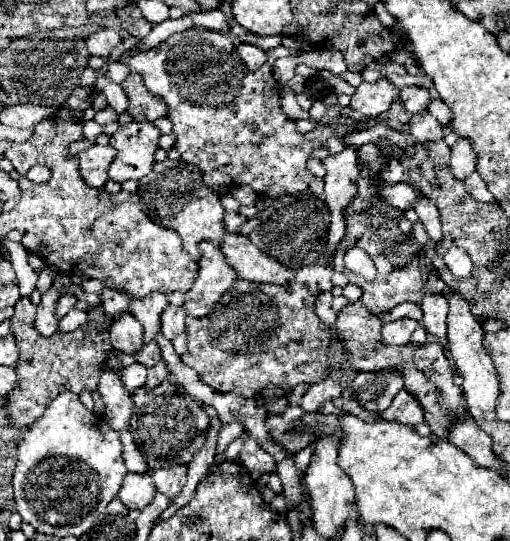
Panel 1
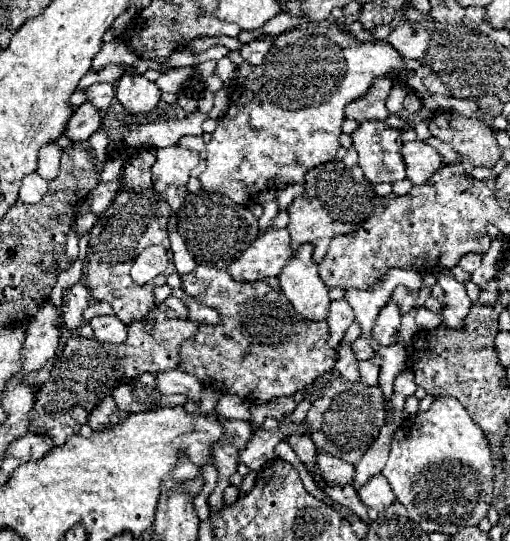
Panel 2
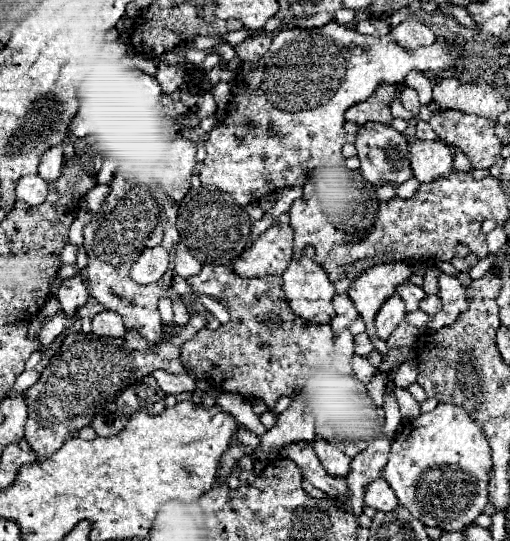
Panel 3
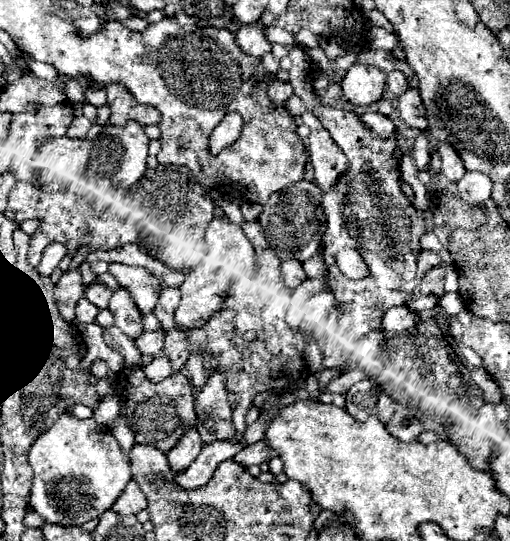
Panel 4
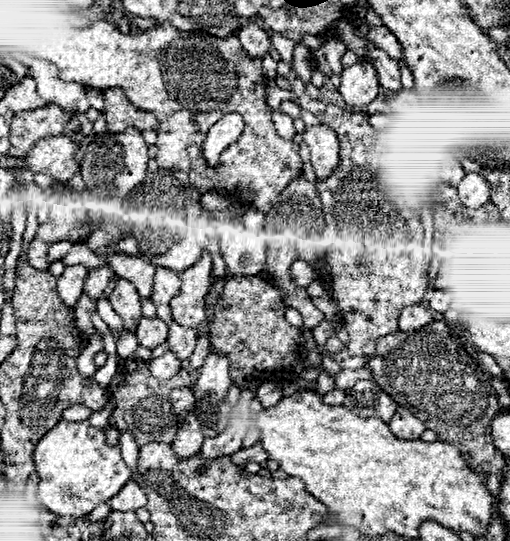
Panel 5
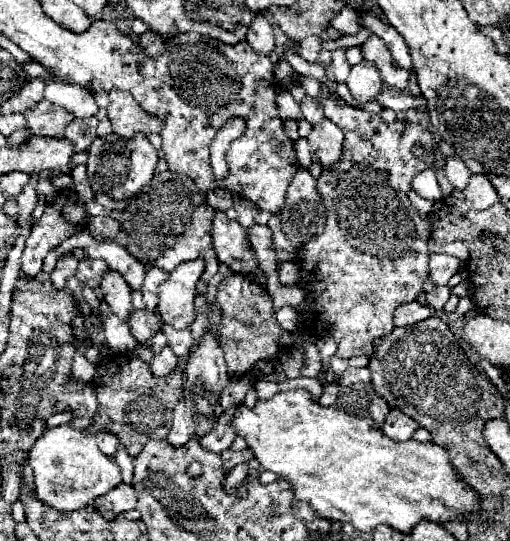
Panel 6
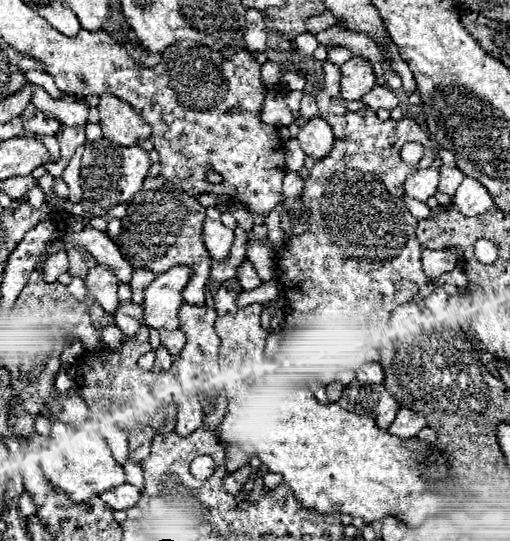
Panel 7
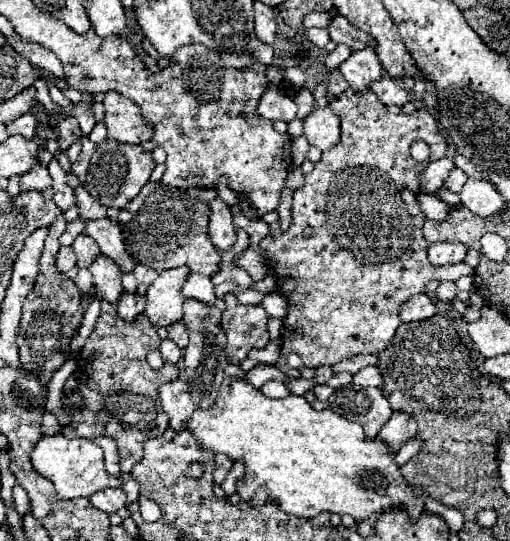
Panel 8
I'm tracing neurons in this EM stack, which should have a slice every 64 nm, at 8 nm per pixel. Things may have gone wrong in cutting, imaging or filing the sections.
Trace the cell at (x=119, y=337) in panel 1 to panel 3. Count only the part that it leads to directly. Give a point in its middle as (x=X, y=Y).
(x=386, y=320)

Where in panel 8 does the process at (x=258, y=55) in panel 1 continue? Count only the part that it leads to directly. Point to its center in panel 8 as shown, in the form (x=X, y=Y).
(x=264, y=15)

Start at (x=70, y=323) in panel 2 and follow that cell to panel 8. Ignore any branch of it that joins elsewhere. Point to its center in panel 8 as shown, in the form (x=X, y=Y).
(x=440, y=254)

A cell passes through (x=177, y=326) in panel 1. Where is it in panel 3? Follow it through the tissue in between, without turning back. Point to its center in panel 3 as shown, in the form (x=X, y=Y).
(x=344, y=313)

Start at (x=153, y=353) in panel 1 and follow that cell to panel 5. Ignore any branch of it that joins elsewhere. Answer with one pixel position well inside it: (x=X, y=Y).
(x=151, y=331)

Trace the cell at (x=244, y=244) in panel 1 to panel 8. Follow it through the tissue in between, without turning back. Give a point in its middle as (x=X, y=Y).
(x=222, y=230)

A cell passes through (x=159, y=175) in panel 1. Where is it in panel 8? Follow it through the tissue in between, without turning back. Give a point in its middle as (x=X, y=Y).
(x=170, y=230)

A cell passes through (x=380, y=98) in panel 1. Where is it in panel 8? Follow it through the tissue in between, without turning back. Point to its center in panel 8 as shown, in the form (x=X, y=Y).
(x=364, y=66)

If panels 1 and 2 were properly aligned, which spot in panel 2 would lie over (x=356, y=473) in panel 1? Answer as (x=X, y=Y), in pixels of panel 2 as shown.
(x=153, y=473)

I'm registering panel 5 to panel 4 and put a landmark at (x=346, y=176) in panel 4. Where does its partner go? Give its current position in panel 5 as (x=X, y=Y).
(x=345, y=179)

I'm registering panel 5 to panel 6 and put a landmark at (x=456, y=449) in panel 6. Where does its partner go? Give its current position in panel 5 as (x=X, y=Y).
(x=462, y=449)

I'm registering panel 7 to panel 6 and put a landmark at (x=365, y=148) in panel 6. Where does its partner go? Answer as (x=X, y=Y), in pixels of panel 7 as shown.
(x=357, y=151)

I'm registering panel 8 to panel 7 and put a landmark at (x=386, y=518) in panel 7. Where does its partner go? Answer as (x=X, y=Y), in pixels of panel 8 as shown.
(x=378, y=521)

